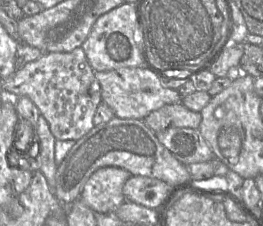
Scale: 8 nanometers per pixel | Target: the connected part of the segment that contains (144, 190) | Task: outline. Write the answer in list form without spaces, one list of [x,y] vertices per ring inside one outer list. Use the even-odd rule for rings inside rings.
[[[131,176],[123,186],[126,201],[160,209],[169,197],[172,187],[164,181],[144,176]]]

